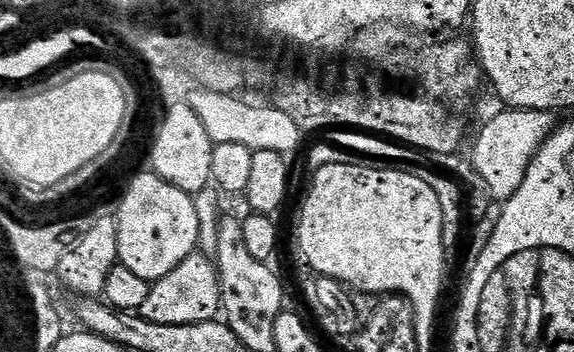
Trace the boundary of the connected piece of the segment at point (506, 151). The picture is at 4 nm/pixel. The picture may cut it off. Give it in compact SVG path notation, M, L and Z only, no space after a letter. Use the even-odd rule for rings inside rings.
M507 108L496 118L481 125L482 130L474 140L474 168L478 171L479 178L486 183L491 201L508 201L512 198L512 194L516 194L516 190L520 190L520 186L526 180L532 158L538 153L539 146L544 143L553 129L552 120L553 117L549 112Z

